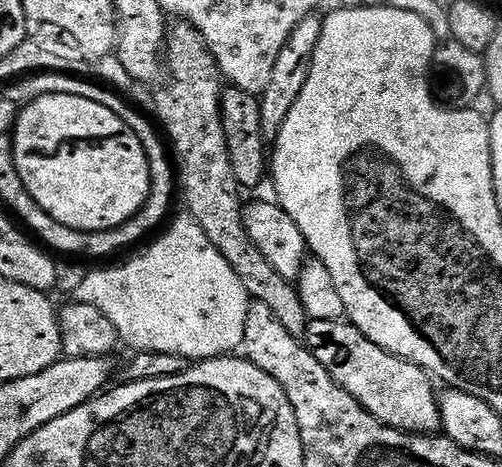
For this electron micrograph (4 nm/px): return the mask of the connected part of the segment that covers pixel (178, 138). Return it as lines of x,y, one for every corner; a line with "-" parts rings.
185,21
175,24
164,44
164,63
168,75
170,71
170,80
166,87
159,89
154,99
154,111
158,114
160,127
162,122
161,130
172,148
180,199
186,202
185,210
200,225
200,229
204,229
208,241
220,249
220,257
224,257
224,261
236,269
236,277
240,277
251,300
268,305
288,333
305,336
308,316
298,296
297,286
272,269
261,246
250,236
246,219
242,216
242,199
238,196
240,188
232,173
228,141
224,137
222,124
222,70
218,68
214,54
208,49
197,27

